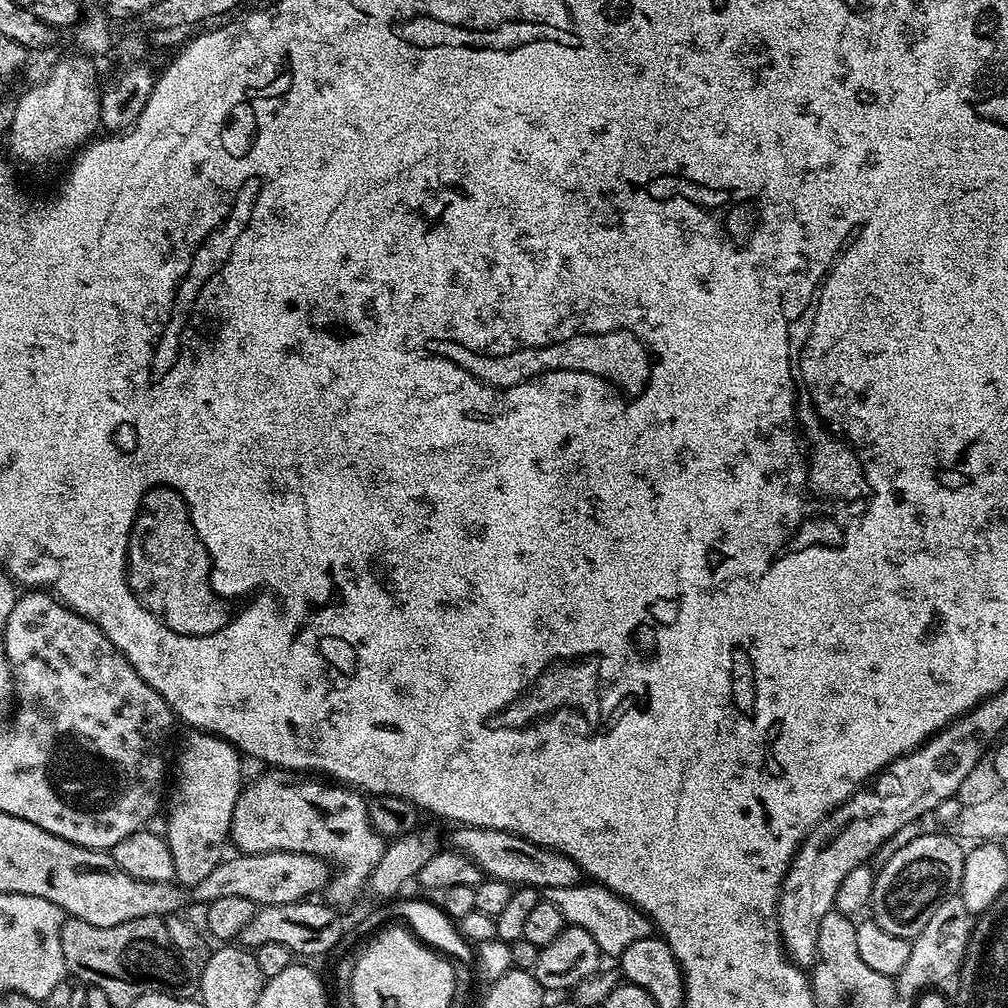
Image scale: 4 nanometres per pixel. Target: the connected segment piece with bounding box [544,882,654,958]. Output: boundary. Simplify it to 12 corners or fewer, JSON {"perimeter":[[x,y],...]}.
{"perimeter":[[592,882],[550,887],[565,923],[618,958],[654,932],[652,921]]}

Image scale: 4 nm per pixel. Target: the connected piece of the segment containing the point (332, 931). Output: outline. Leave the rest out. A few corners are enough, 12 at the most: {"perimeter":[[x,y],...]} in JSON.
{"perimeter":[[266,904],[238,940],[278,942],[297,957],[324,956],[344,924],[335,907]]}

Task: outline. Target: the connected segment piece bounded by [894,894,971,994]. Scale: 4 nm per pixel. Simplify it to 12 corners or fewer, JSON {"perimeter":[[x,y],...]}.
{"perimeter":[[953,894],[912,940],[897,993],[940,986],[971,925]]}

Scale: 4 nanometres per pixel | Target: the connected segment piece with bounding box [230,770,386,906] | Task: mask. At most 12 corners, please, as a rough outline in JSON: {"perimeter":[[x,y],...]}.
{"perimeter":[[264,773],[241,791],[241,853],[335,866],[329,905],[368,887],[386,841],[344,786]]}

